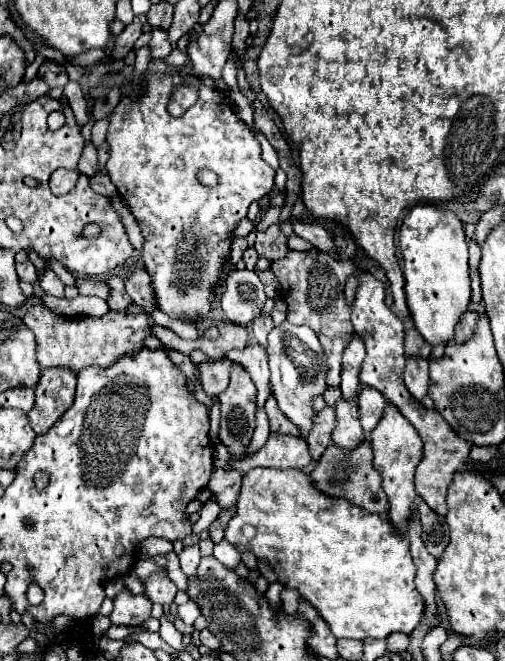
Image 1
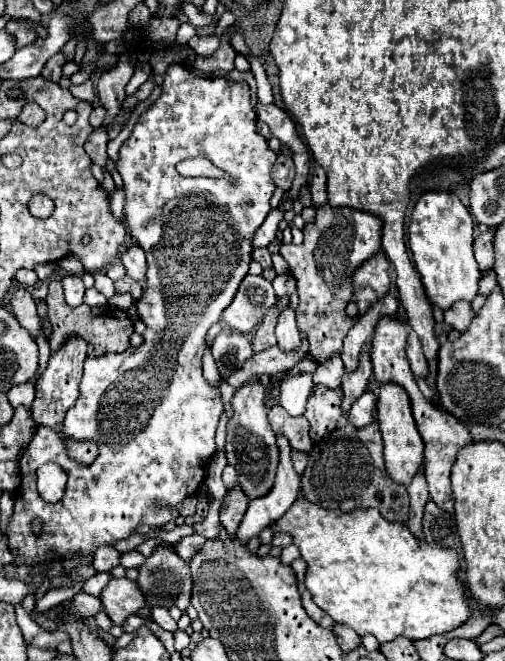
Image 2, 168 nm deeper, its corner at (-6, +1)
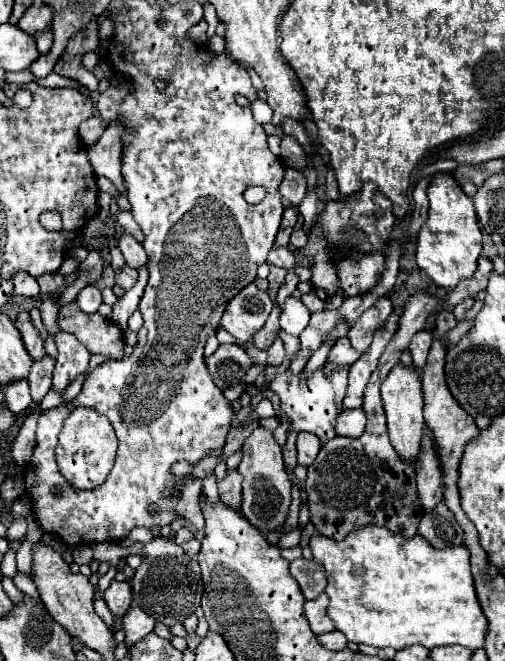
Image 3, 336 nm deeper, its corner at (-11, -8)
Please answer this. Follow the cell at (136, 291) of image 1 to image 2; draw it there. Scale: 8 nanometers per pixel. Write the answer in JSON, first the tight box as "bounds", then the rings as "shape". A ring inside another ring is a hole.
{"bounds":[122,246,146,284],"shape":[[[140,246],[126,248],[126,252],[122,254],[122,264],[126,266],[126,274],[130,278],[144,284],[144,280],[146,280],[146,256],[144,256],[144,250]]]}

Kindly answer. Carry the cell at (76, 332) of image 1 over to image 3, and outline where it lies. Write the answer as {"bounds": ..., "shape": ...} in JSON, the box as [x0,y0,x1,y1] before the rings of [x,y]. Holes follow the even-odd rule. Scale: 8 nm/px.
{"bounds":[57,303,125,359],"shape":[[[69,303],[59,309],[57,325],[61,331],[73,333],[91,353],[105,355],[109,359],[123,359],[125,337],[123,331],[99,313],[87,315],[75,303]]]}

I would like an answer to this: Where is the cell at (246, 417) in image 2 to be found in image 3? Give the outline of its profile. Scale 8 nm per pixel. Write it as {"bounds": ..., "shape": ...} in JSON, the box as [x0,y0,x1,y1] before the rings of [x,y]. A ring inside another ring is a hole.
{"bounds":[237,427,291,533],"shape":[[[257,427],[245,439],[241,451],[243,451],[243,459],[237,467],[237,471],[243,475],[241,513],[253,527],[257,527],[265,533],[279,529],[285,521],[285,515],[287,515],[289,503],[291,503],[291,481],[285,473],[281,447],[275,441],[271,431],[267,431],[265,427]]]}

